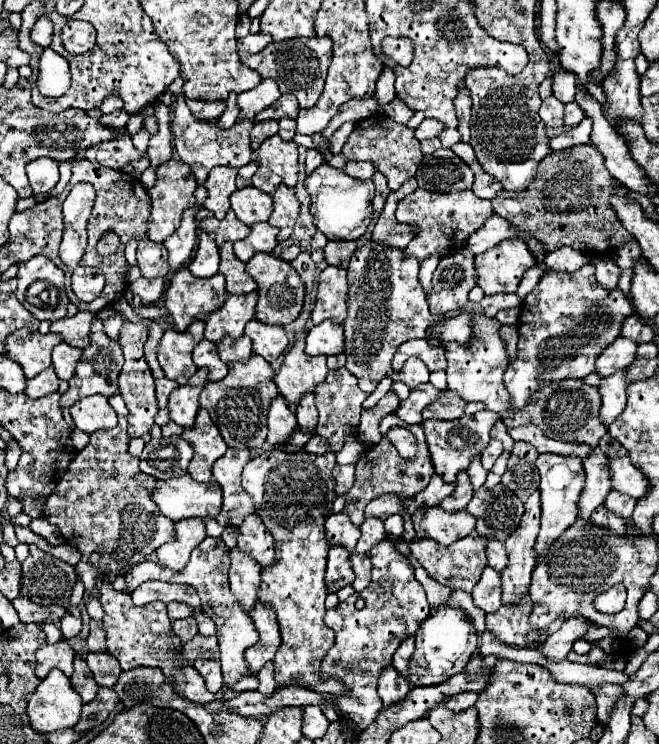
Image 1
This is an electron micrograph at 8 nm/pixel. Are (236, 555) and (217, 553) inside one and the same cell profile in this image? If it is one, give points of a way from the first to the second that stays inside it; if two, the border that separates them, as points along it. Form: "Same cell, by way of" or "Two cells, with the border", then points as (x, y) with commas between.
Two cells, with the border (230, 550), (230, 567), (228, 570), (230, 590), (236, 597), (239, 605), (244, 609), (244, 612), (250, 615)

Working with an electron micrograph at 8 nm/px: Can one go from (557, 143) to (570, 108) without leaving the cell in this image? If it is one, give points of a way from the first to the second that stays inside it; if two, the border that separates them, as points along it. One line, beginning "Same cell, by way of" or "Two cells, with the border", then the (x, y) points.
Two cells, with the border (565, 129), (576, 127), (586, 116)

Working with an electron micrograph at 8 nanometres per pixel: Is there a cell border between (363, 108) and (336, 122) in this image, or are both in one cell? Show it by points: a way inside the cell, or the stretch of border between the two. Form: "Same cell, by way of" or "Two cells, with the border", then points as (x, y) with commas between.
Same cell, by way of (350, 115)

